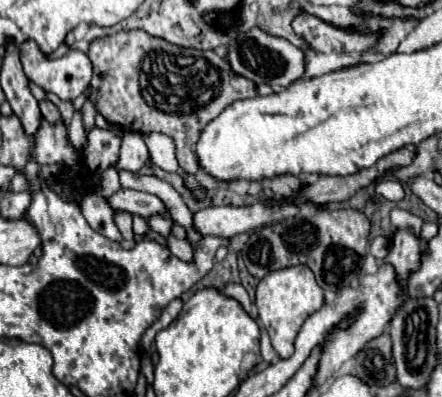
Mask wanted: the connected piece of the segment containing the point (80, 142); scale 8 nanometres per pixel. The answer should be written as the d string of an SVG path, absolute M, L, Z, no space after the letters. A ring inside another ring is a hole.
M75 112L69 126L69 137L72 145L81 150L86 147L88 140L82 123L82 112Z

